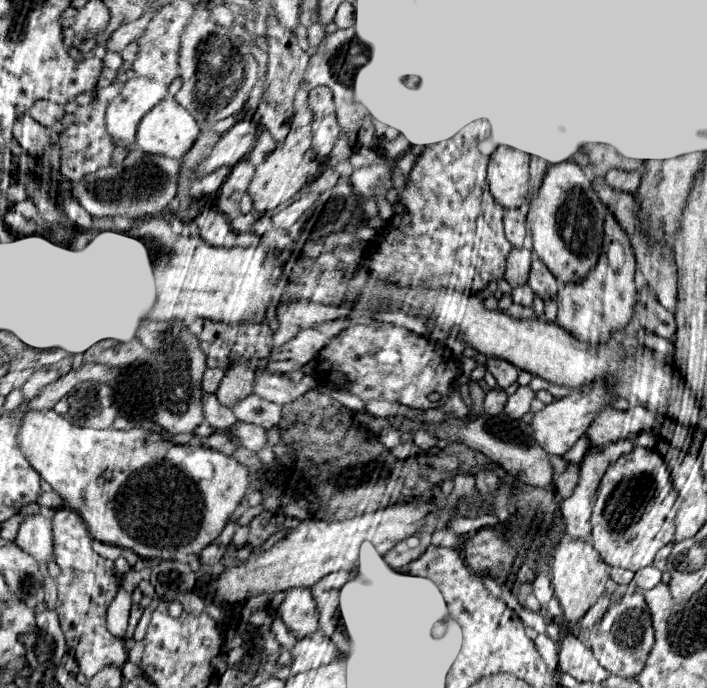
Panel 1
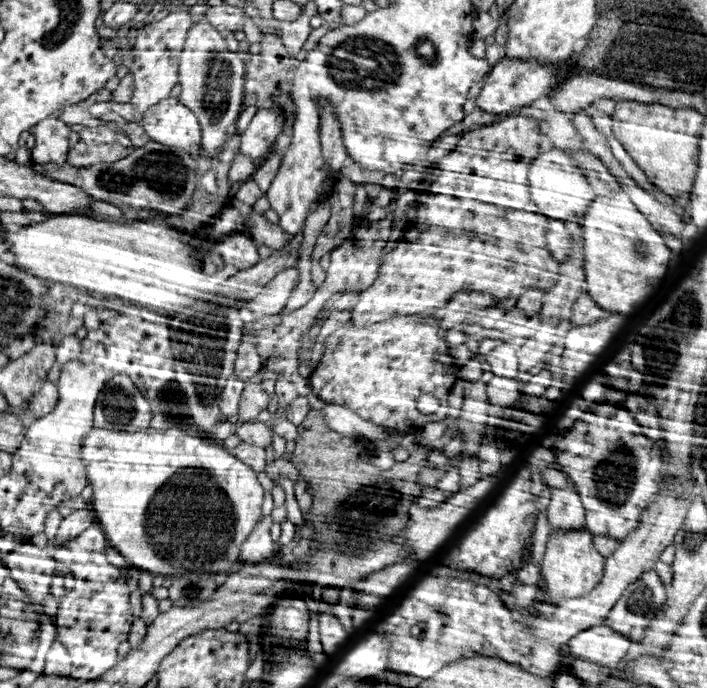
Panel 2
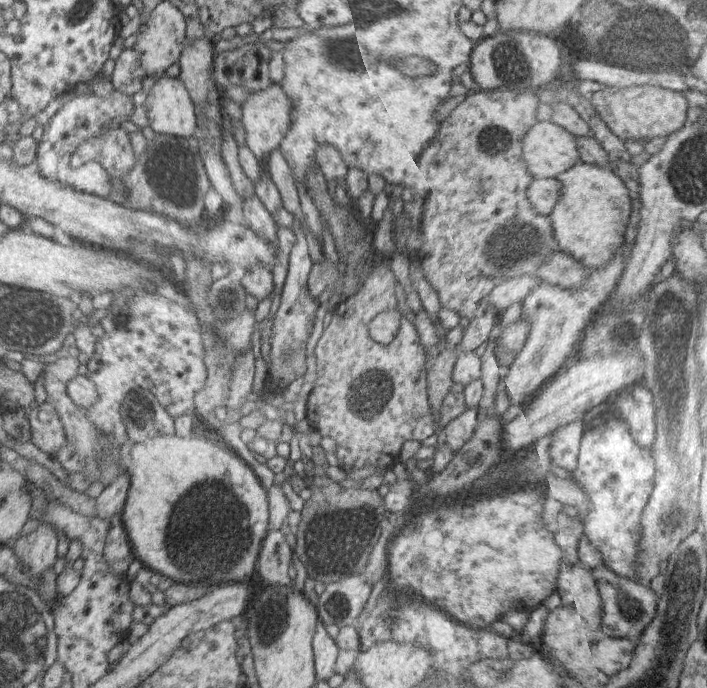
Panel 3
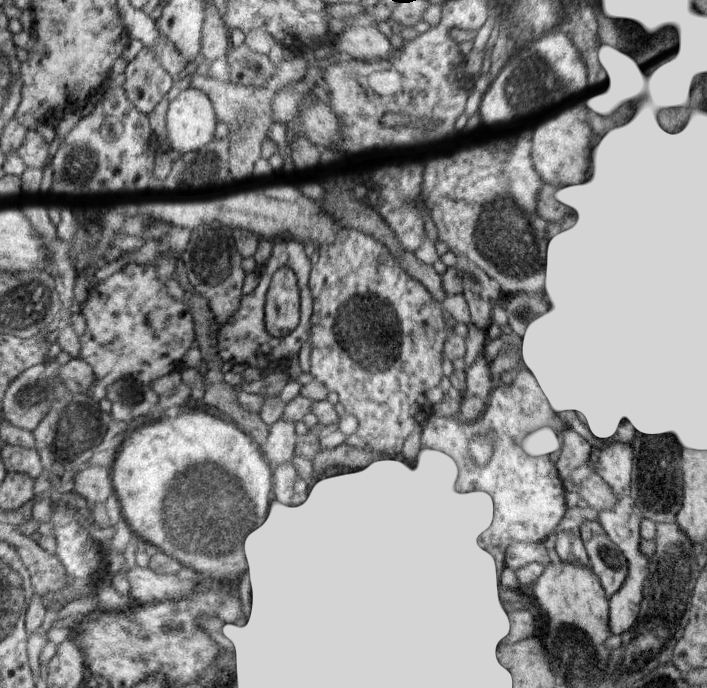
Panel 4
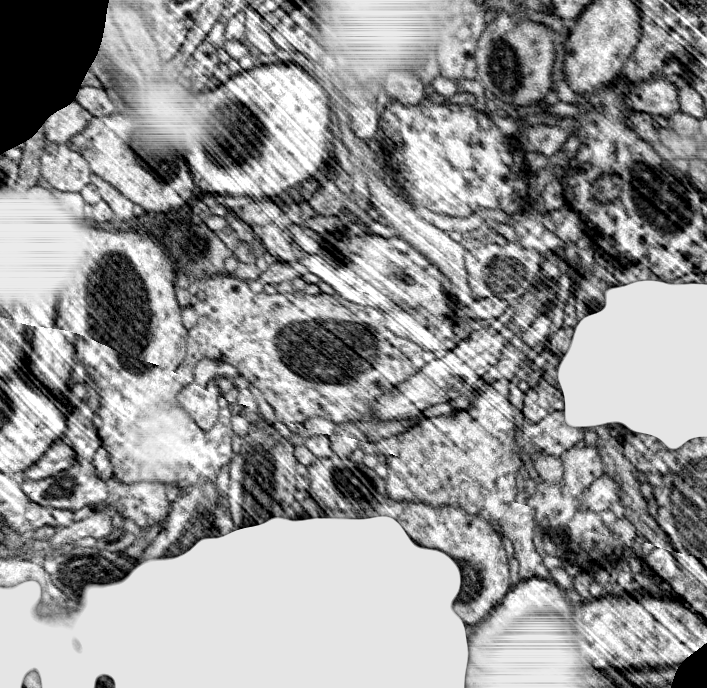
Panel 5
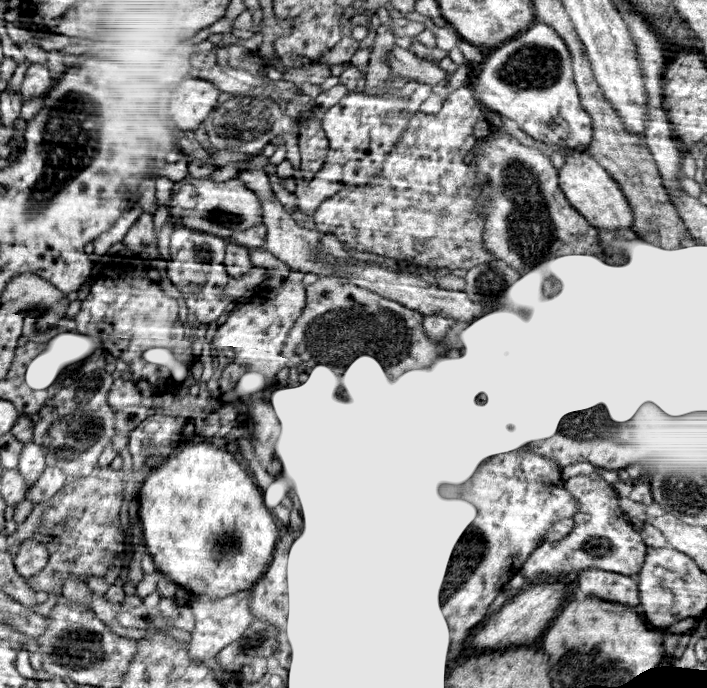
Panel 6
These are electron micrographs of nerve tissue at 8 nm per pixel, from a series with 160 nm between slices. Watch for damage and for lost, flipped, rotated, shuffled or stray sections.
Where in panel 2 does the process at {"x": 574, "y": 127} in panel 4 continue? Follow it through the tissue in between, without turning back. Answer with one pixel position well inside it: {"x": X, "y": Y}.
{"x": 560, "y": 188}

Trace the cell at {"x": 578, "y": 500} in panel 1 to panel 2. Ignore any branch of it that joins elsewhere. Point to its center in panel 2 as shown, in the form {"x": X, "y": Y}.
{"x": 566, "y": 514}

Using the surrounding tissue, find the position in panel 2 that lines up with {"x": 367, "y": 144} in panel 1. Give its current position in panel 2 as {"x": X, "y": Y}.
{"x": 376, "y": 154}

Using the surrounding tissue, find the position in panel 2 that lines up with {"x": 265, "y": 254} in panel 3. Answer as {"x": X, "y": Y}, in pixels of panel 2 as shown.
{"x": 255, "y": 236}

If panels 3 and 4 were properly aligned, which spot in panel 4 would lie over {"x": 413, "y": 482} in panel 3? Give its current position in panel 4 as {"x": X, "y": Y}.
{"x": 431, "y": 436}

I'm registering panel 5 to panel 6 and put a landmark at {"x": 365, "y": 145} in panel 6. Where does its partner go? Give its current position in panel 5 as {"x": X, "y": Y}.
{"x": 520, "y": 454}

